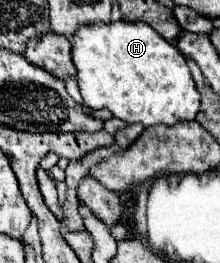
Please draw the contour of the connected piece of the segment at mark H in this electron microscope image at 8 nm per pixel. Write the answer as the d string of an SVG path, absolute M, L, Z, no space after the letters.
M121 20L79 26L71 44L79 90L89 108L107 108L115 118L127 124L143 124L145 128L195 120L199 112L199 92L187 60L149 24Z

